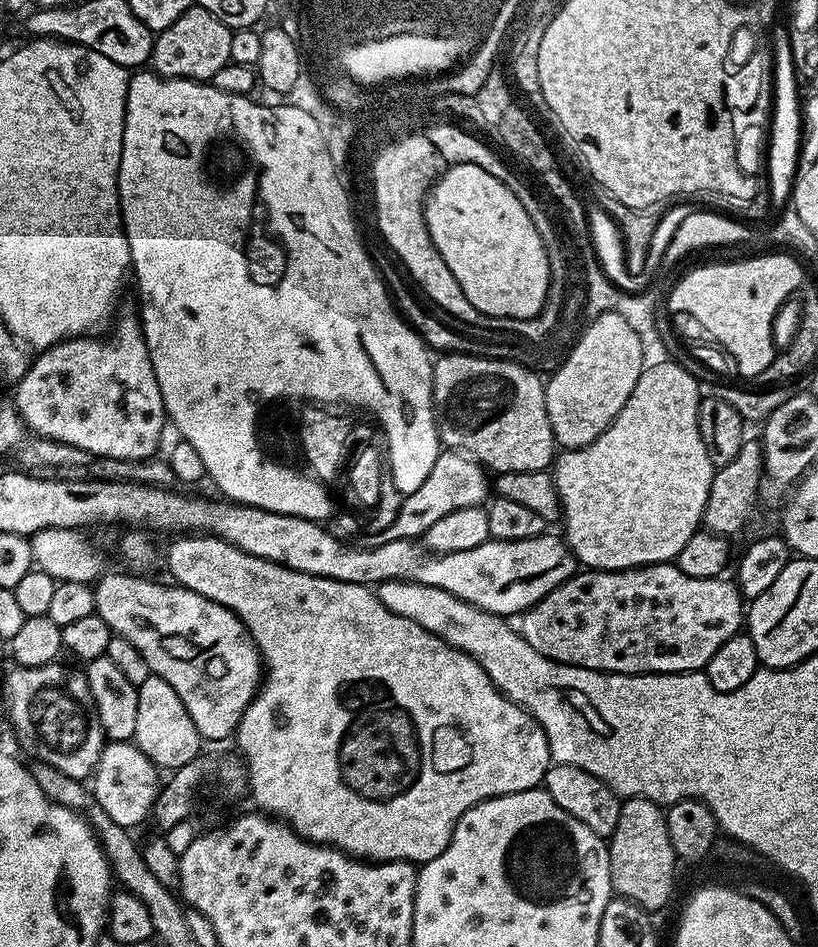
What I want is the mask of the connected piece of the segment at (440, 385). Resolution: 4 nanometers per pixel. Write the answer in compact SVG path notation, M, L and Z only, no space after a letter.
M444 354L432 365L432 407L436 413L436 433L445 449L455 449L472 457L493 473L547 471L555 461L556 443L545 404L545 383L527 365L507 358Z

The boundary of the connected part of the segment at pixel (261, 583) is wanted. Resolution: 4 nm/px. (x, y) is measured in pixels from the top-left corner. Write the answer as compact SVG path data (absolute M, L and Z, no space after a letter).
M188 534L183 538L176 538L172 544L172 549L168 552L168 560L172 563L172 572L176 575L175 583L182 588L189 588L198 594L202 594L206 598L210 598L214 602L218 602L222 606L226 606L238 617L244 624L244 628L252 636L256 649L260 651L260 659L262 661L262 683L256 690L252 701L246 706L246 710L242 714L242 718L236 726L234 733L234 741L236 740L235 751L242 757L244 766L248 770L248 786L247 791L252 792L252 800L257 809L261 813L267 814L273 818L282 818L283 823L301 836L304 840L313 840L315 844L326 844L330 848L338 848L342 852L347 852L349 856L357 857L361 860L369 862L379 862L381 860L406 860L410 864L417 866L430 862L434 858L438 858L438 854L442 854L442 850L446 850L446 846L450 842L450 838L454 834L454 826L458 822L458 818L462 818L462 814L466 814L466 810L470 810L479 800L489 800L495 796L505 796L506 794L514 794L522 790L530 790L537 787L543 781L544 775L547 774L552 764L552 751L548 748L548 739L544 733L544 727L531 716L525 708L519 708L512 700L507 700L504 695L494 686L494 682L486 674L486 670L482 670L482 666L474 658L470 658L470 654L466 654L460 648L450 646L442 638L438 638L430 630L426 630L422 626L418 626L418 622L410 622L410 618L402 618L402 614L394 614L394 610L387 603L384 604L379 600L381 597L377 595L371 587L362 584L351 584L350 582L342 582L341 580L331 580L325 576L315 576L314 574L306 574L298 570L290 570L281 564L275 564L269 560L262 558L254 558L250 554L246 554L242 550L238 550L238 546L234 546L225 540L219 540L217 536L206 536L203 534Z

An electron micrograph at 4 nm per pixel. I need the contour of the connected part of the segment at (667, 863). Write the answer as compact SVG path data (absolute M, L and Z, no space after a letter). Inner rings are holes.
M640 796L625 799L620 805L618 826L607 846L613 893L631 900L649 914L666 907L676 880L678 857L670 842L665 809Z

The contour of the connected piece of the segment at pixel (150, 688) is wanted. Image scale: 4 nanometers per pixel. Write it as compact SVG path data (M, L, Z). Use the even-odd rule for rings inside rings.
M149 674L146 682L138 686L138 722L134 725L132 735L137 748L150 758L157 769L175 770L186 766L186 762L201 755L202 737L194 726L194 718L186 714L186 706L182 706L182 698L174 694L174 686L162 678Z

